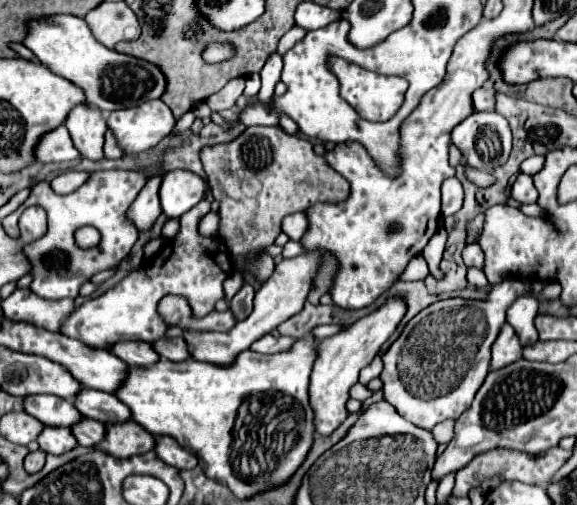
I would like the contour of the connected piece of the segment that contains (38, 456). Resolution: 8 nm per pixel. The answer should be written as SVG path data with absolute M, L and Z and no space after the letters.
M30 451L24 459L24 469L28 473L38 473L42 467L44 467L44 461L46 461L46 453L44 451Z

